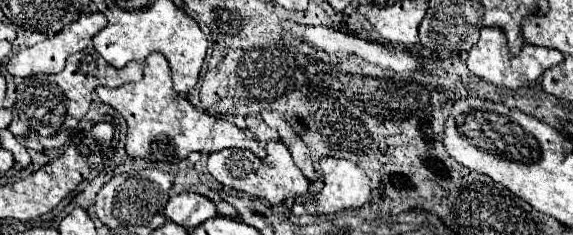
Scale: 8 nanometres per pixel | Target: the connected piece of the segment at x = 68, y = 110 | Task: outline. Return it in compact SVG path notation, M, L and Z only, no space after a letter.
M82 50L68 58L66 68L60 74L50 76L30 76L16 80L16 112L20 120L38 132L40 144L44 148L60 148L68 140L68 132L76 128L80 118L88 112L92 92L96 86L116 88L128 82L138 82L142 78L142 64L128 62L124 68L110 66L96 50Z

